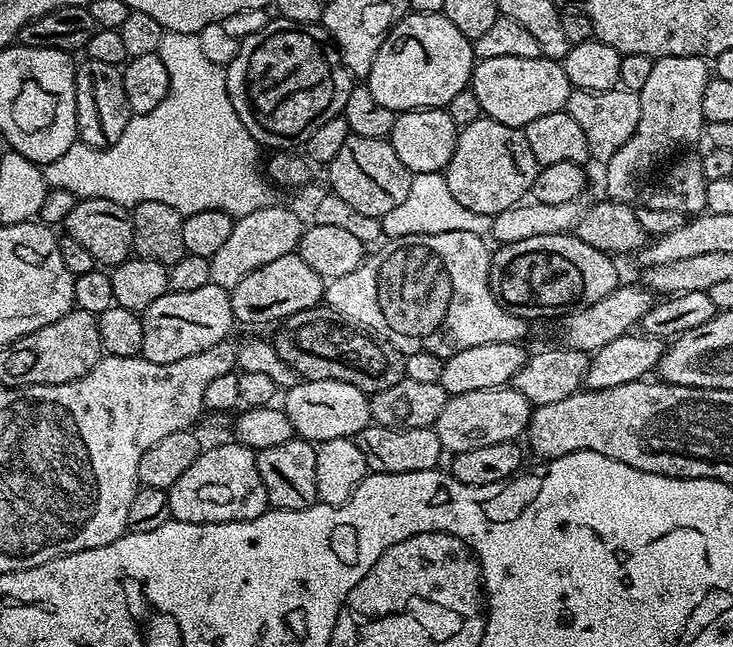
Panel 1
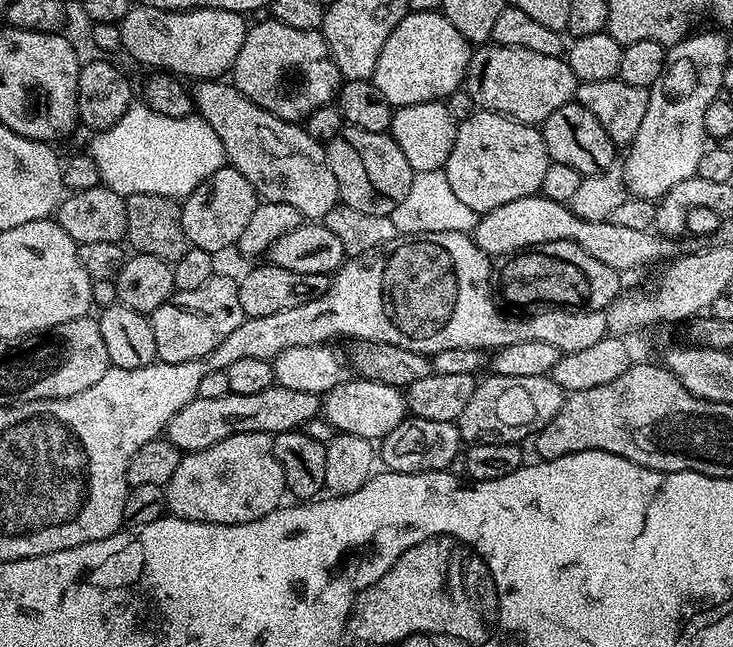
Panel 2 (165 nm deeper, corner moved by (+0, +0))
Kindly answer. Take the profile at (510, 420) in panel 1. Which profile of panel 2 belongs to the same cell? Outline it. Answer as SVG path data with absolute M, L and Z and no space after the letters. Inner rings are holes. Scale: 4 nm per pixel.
M488 374L485 380L481 379L476 385L474 394L470 394L470 402L466 402L465 408L458 421L461 441L473 444L520 444L524 439L535 437L536 433L545 428L558 414L558 410L564 401L565 392L552 380L551 375L535 376L534 378L506 378Z

